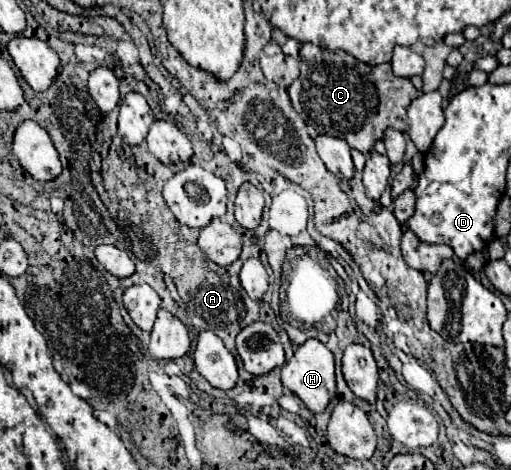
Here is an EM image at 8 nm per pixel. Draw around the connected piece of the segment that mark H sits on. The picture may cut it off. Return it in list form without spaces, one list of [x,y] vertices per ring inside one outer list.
[[[310,338],[302,346],[298,346],[294,350],[294,356],[288,360],[286,368],[282,366],[282,384],[288,390],[292,390],[308,406],[310,412],[314,412],[314,414],[324,412],[324,408],[328,406],[328,402],[334,398],[334,392],[336,392],[334,356],[326,348],[326,344],[322,344],[316,338]]]

